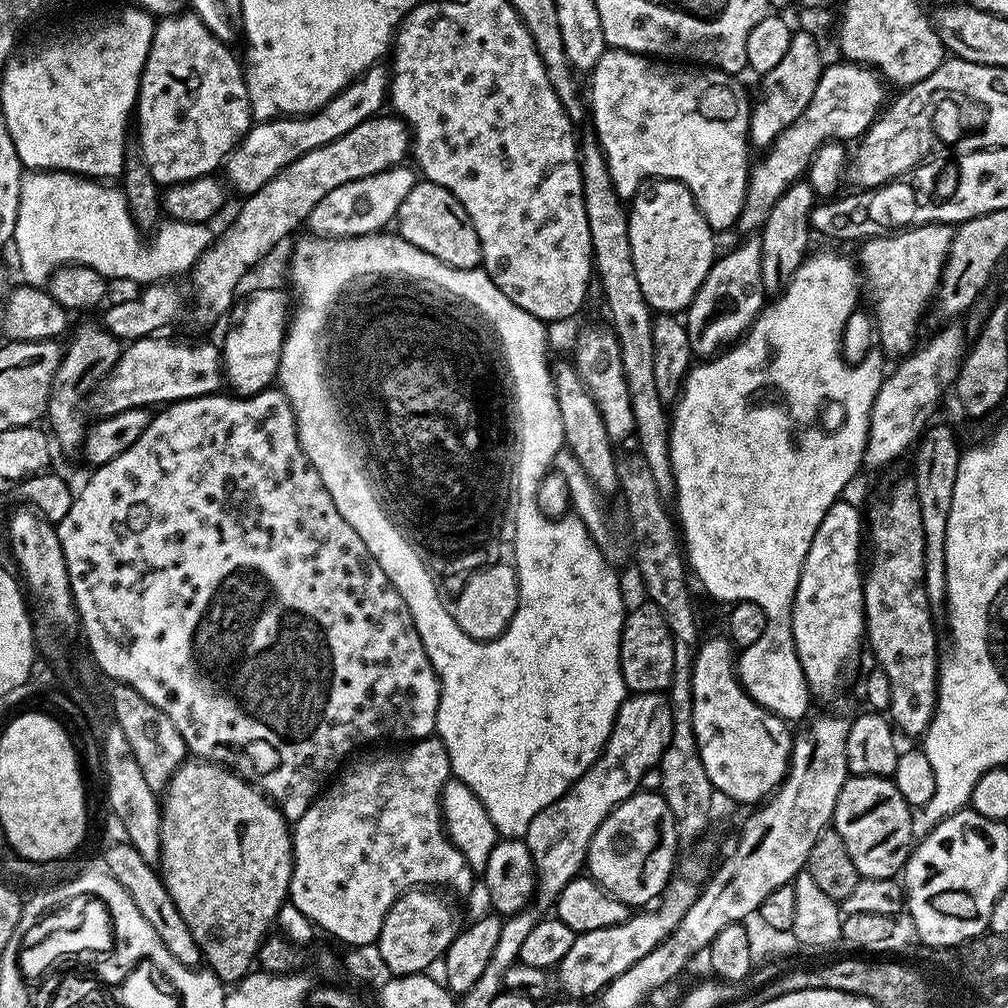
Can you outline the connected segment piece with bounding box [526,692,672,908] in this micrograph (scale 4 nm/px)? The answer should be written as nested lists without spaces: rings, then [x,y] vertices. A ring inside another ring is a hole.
[[[638,692],[629,695],[614,718],[610,738],[602,754],[546,810],[542,810],[530,822],[526,843],[536,868],[536,890],[534,904],[544,908],[555,905],[560,891],[575,876],[581,875],[588,858],[588,847],[593,834],[612,813],[616,805],[630,798],[640,788],[644,773],[657,767],[664,747],[670,742],[672,733],[672,705],[667,695],[659,692]]]

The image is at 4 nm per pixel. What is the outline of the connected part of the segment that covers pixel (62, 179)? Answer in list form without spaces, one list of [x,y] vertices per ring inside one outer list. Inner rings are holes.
[[[28,170],[21,175],[20,178],[20,205],[18,206],[18,218],[14,226],[14,234],[12,235],[12,244],[16,248],[16,256],[20,259],[20,272],[24,275],[22,278],[25,285],[44,286],[47,285],[48,279],[52,277],[53,272],[57,268],[65,266],[79,266],[82,268],[93,268],[98,270],[98,274],[102,274],[109,281],[115,280],[133,280],[137,286],[147,286],[157,282],[167,281],[170,276],[180,276],[191,273],[192,267],[198,262],[198,258],[202,253],[209,248],[214,239],[214,233],[211,232],[211,227],[208,224],[187,224],[186,222],[178,222],[171,218],[165,219],[163,223],[155,229],[154,236],[156,241],[153,242],[152,248],[144,249],[144,244],[140,241],[142,232],[137,228],[135,222],[132,220],[131,212],[127,206],[127,200],[124,197],[121,189],[114,186],[114,188],[107,188],[107,183],[97,182],[92,178],[85,178],[82,176],[75,176],[72,172],[49,172],[47,170]]]

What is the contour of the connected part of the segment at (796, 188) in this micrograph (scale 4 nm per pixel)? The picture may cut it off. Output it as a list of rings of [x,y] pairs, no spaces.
[[[799,180],[783,192],[767,215],[759,235],[762,244],[762,282],[767,295],[780,295],[800,268],[802,261],[807,259],[810,212],[815,205],[816,195],[813,188],[806,180]]]

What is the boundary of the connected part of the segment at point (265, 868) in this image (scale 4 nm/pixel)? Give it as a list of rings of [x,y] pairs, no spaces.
[[[189,758],[181,764],[180,769],[172,776],[162,796],[161,811],[161,877],[167,892],[174,899],[182,918],[186,918],[186,926],[190,926],[190,934],[194,934],[194,942],[198,942],[203,963],[221,982],[241,980],[253,971],[260,955],[260,946],[269,935],[268,927],[277,923],[280,908],[289,899],[288,887],[292,877],[292,833],[289,821],[285,820],[283,811],[269,797],[265,796],[255,784],[248,783],[243,776],[231,767],[214,764],[211,760]]]

